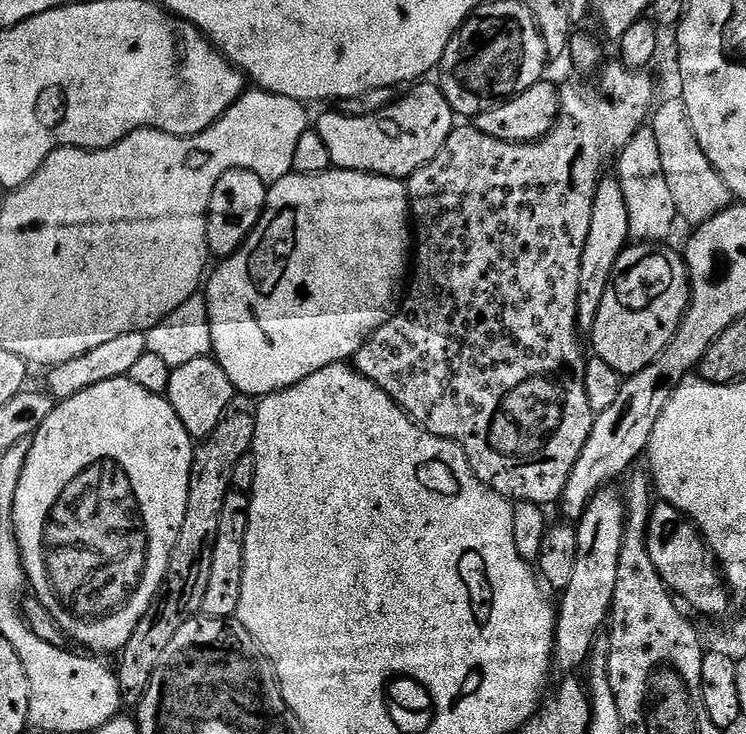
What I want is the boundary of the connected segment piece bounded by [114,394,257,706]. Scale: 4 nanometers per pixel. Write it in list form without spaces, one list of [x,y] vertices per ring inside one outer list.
[[[237,394],[233,396],[228,413],[214,426],[210,435],[204,437],[195,445],[192,453],[192,473],[190,486],[186,498],[186,518],[182,518],[182,530],[178,534],[178,542],[174,542],[174,550],[170,554],[170,562],[166,566],[166,578],[162,578],[162,586],[158,594],[154,594],[154,602],[150,602],[150,610],[142,614],[142,622],[134,626],[134,634],[130,634],[130,642],[118,653],[120,665],[115,665],[116,681],[120,687],[120,699],[125,705],[139,705],[144,699],[146,690],[150,686],[150,678],[154,678],[154,670],[158,670],[158,662],[162,662],[162,654],[174,634],[186,626],[186,622],[193,619],[200,612],[202,598],[206,598],[206,585],[210,582],[210,566],[214,558],[214,542],[218,538],[218,522],[222,522],[222,506],[226,502],[228,493],[233,491],[232,475],[234,466],[238,466],[241,458],[253,451],[256,443],[256,405],[253,397]]]

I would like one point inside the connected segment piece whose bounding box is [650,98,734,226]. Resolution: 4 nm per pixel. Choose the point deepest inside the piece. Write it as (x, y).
(699, 194)

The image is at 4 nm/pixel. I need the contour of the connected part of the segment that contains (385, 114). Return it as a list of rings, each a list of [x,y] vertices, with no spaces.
[[[420,82],[399,97],[396,103],[366,118],[346,116],[339,110],[315,117],[314,131],[330,150],[332,168],[346,172],[368,172],[371,176],[391,176],[404,180],[429,164],[442,150],[454,127],[454,113],[444,91],[435,83]]]

